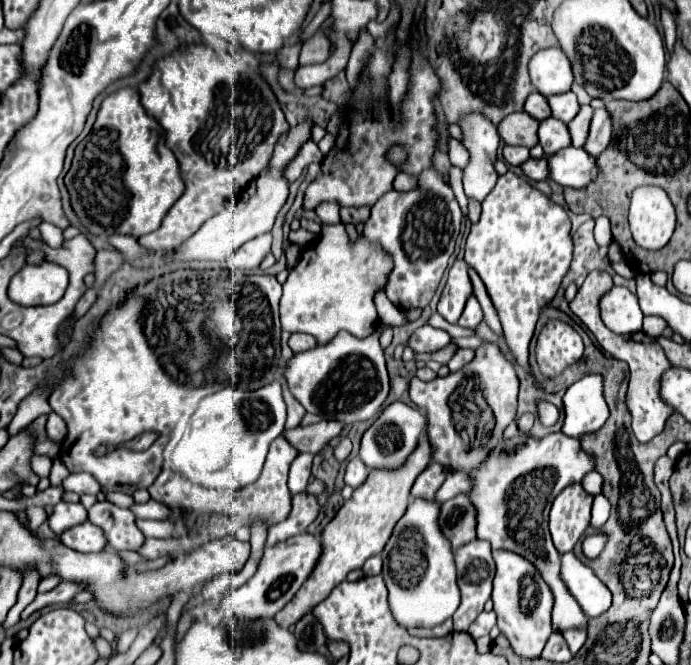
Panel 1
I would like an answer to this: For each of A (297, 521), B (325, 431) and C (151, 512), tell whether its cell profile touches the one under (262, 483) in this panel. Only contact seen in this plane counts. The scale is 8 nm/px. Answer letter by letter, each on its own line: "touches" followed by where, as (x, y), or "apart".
A: touches (287, 514)
B: touches (290, 443)
C: touches (161, 503)

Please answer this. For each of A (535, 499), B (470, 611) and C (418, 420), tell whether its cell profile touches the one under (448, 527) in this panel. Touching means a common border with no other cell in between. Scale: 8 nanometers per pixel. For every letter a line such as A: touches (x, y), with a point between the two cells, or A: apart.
A: touches (475, 513)
B: touches (464, 543)
C: apart

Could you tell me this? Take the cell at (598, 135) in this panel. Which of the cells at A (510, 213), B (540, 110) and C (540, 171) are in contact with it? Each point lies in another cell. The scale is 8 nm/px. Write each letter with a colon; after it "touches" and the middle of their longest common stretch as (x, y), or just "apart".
A: apart
B: apart
C: apart

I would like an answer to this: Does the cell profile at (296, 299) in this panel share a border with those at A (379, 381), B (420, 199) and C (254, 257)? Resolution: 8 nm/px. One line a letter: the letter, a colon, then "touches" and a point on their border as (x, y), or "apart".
A: touches (351, 335)
B: touches (383, 249)
C: apart

